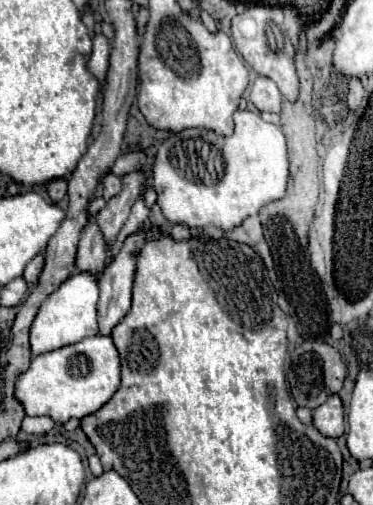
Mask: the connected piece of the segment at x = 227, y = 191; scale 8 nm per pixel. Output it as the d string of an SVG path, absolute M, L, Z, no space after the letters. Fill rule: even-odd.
M249 110L235 112L235 132L227 138L217 136L205 128L191 128L171 134L155 156L153 166L153 188L157 190L157 204L163 216L173 224L187 224L189 228L215 226L219 230L237 228L247 216L257 214L261 206L281 200L285 196L289 180L287 144L281 128L265 122L261 114Z

